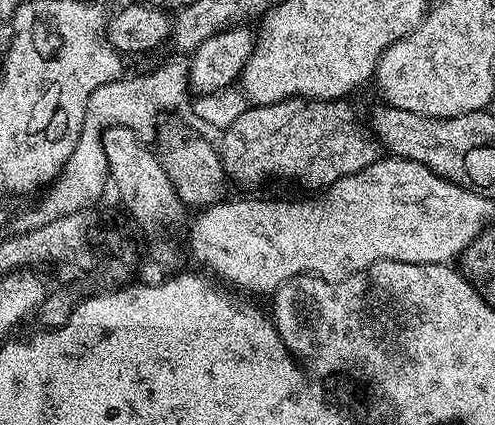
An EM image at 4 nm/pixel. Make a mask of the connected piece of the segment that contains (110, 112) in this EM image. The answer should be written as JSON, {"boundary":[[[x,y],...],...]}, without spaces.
{"boundary":[[[175,57],[168,63],[160,65],[156,71],[148,75],[135,75],[132,79],[120,77],[93,89],[93,97],[89,97],[87,106],[88,116],[94,117],[99,128],[84,125],[81,129],[81,137],[73,149],[67,164],[63,166],[63,173],[58,181],[50,188],[50,191],[57,195],[61,193],[61,199],[71,199],[71,203],[47,203],[40,198],[33,206],[32,215],[21,220],[21,231],[33,231],[41,229],[41,225],[49,225],[51,221],[57,221],[59,217],[69,217],[78,211],[86,211],[88,208],[83,203],[77,203],[77,193],[89,193],[89,181],[101,181],[101,175],[109,175],[107,169],[107,157],[103,148],[100,129],[109,127],[128,127],[140,133],[146,131],[154,132],[160,122],[162,111],[171,111],[179,107],[189,96],[189,69],[191,68],[190,58]]]}

